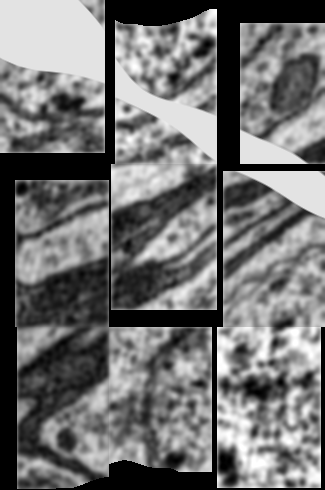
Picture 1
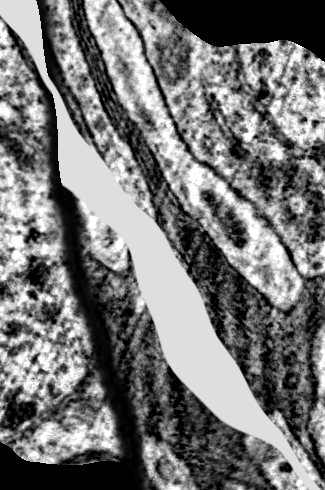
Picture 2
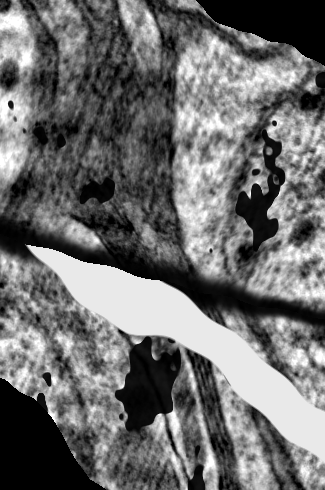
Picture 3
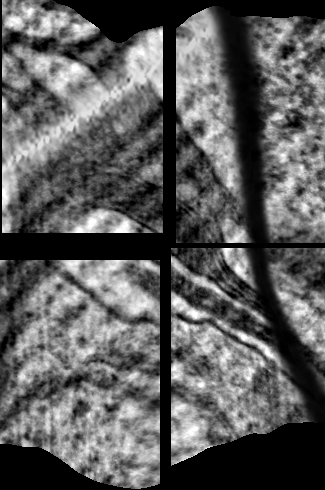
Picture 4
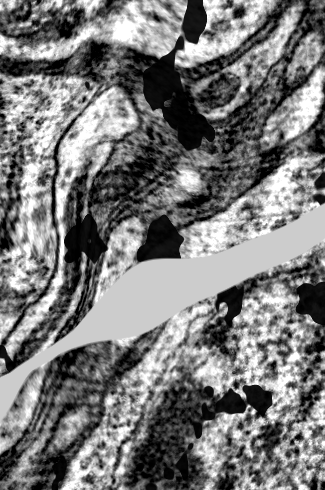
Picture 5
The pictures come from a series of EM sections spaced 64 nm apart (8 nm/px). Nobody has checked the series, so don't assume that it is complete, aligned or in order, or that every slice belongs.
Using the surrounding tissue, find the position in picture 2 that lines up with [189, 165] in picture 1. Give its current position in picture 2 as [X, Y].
[173, 158]

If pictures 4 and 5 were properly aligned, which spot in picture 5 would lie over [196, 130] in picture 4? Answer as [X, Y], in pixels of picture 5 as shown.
[245, 203]

